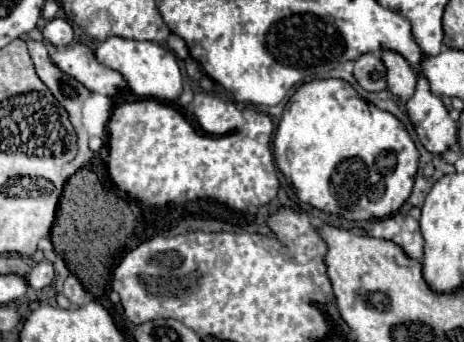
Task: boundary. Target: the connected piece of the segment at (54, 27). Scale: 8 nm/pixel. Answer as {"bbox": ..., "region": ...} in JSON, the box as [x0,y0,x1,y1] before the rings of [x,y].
{"bbox":[43,19,73,47],"region":[[[51,19],[43,27],[43,37],[55,47],[63,47],[73,41],[73,27],[65,19]]]}

